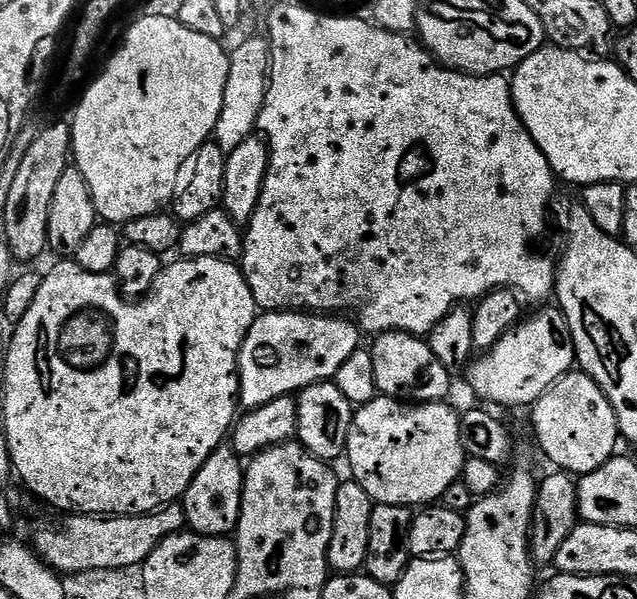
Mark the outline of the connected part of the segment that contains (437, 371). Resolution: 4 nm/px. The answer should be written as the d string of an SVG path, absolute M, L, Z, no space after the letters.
M381 333L370 342L373 355L373 375L377 378L379 393L393 397L400 403L443 403L451 393L452 370L441 367L437 355L433 355L430 344L422 336L413 333Z

